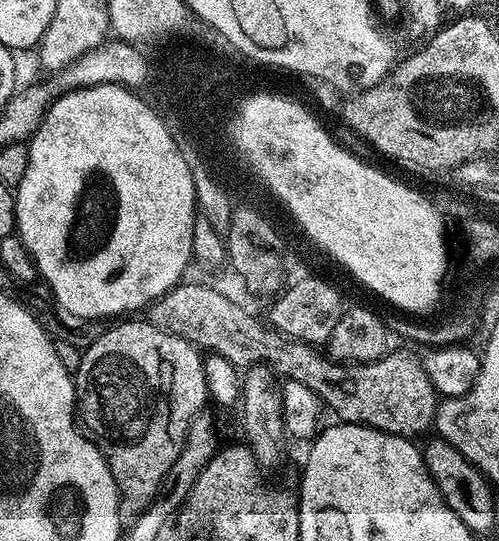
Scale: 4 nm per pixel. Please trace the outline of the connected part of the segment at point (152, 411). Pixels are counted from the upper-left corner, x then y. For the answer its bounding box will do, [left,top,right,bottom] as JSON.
[74,319,210,523]

